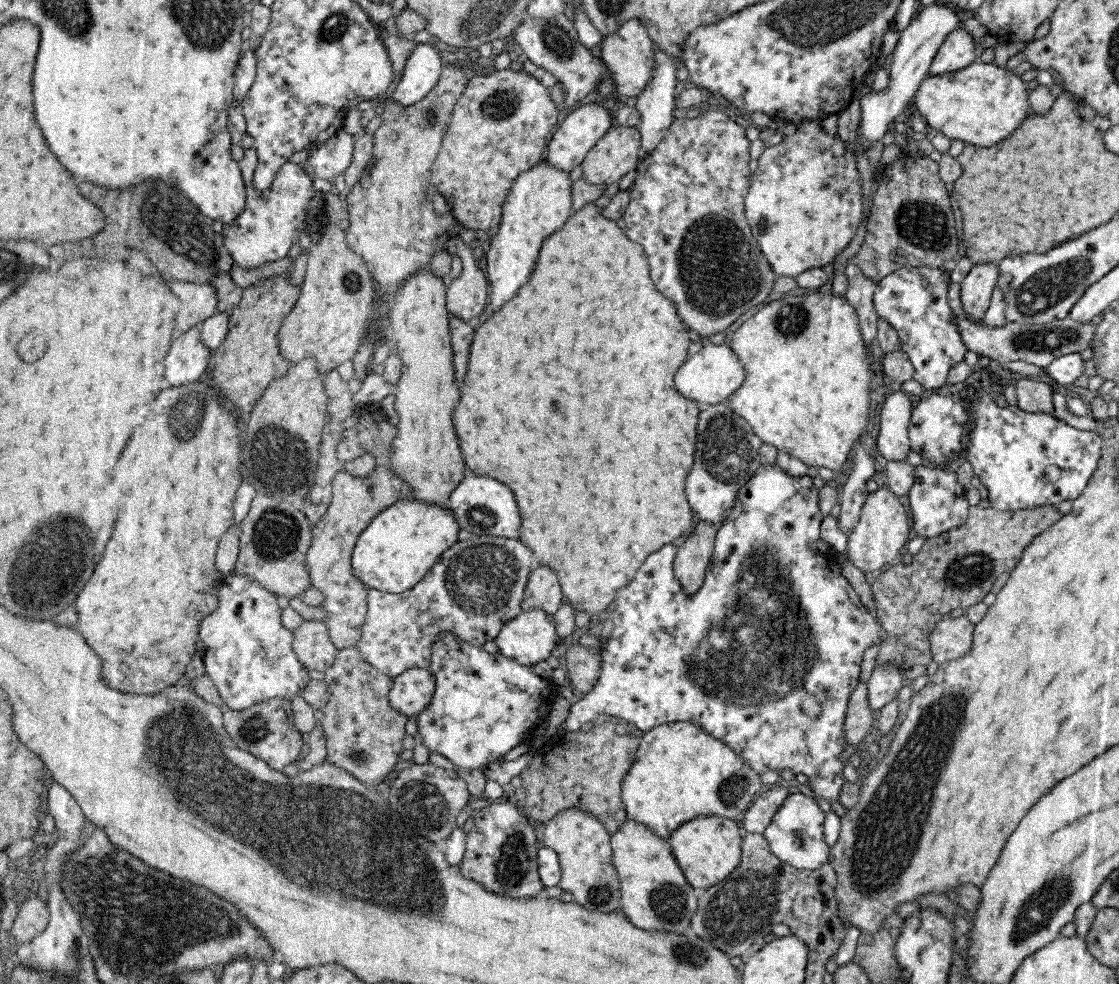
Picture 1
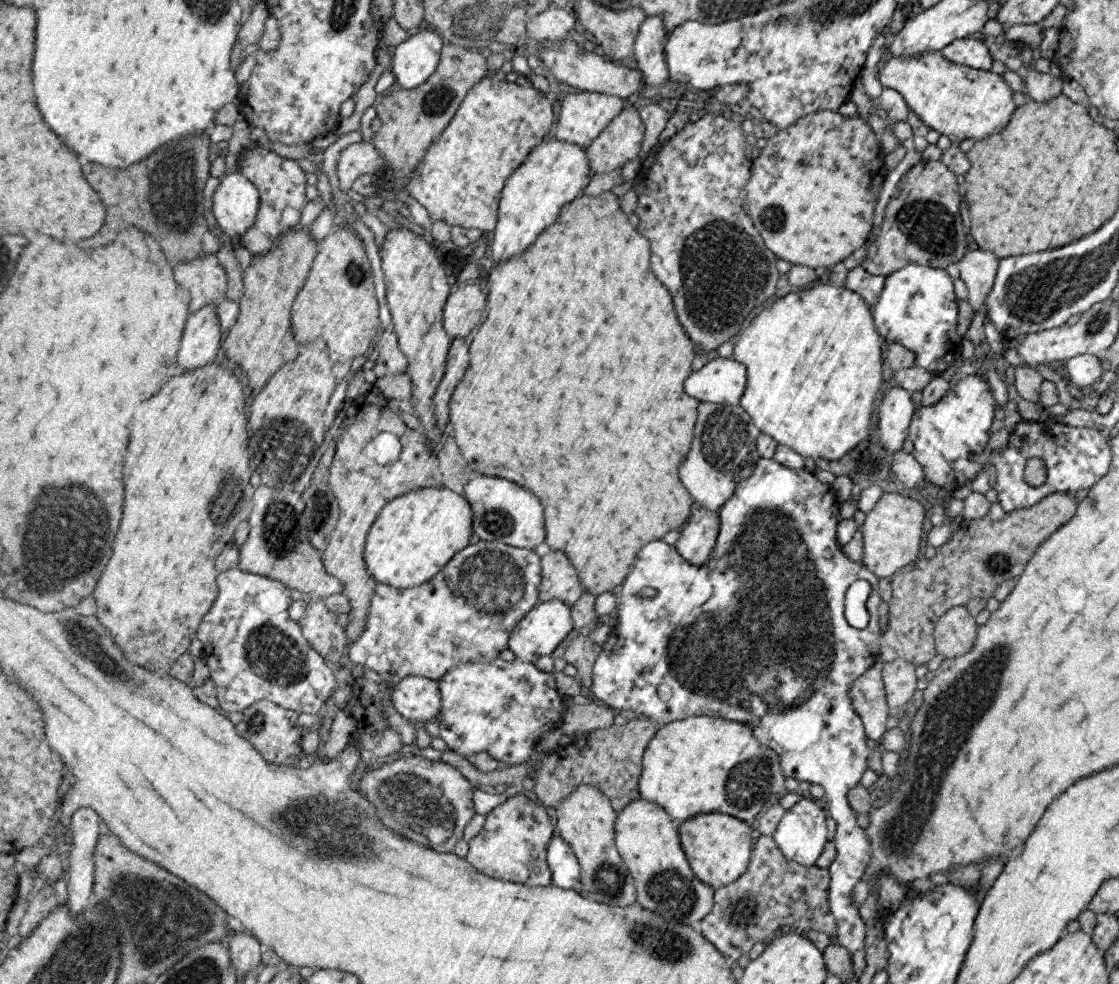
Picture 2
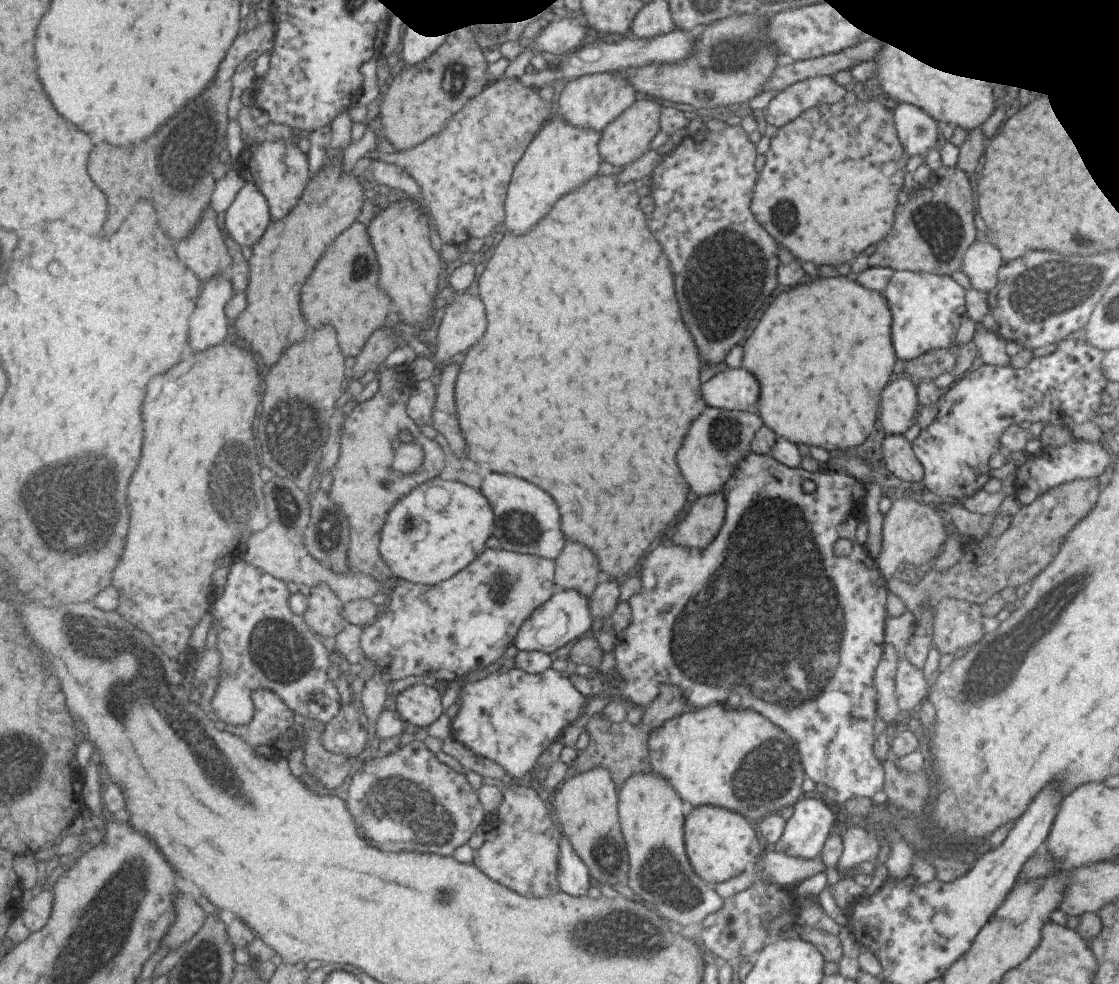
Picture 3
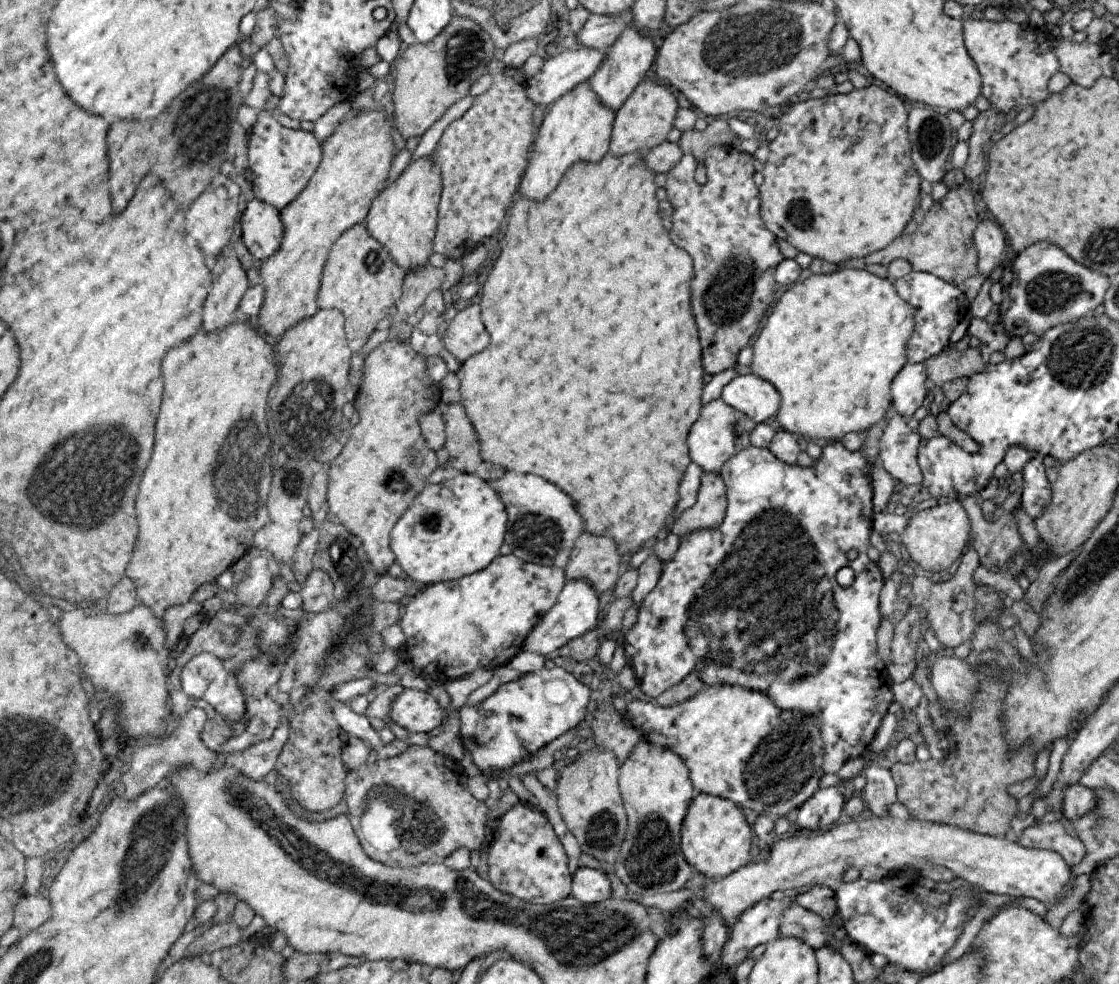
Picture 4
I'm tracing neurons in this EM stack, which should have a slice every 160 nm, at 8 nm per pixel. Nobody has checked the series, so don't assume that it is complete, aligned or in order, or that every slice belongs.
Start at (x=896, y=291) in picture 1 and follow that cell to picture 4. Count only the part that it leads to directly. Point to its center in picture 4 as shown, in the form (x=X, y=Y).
(x=942, y=315)

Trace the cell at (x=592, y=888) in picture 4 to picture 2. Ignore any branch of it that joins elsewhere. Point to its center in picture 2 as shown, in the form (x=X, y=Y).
(x=561, y=859)

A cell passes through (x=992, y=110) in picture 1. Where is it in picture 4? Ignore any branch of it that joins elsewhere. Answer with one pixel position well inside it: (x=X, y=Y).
(x=893, y=8)

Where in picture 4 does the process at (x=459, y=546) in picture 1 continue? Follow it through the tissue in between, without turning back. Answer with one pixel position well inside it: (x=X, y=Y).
(x=481, y=621)

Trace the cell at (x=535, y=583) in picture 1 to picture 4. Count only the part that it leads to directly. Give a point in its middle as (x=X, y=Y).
(x=595, y=559)

